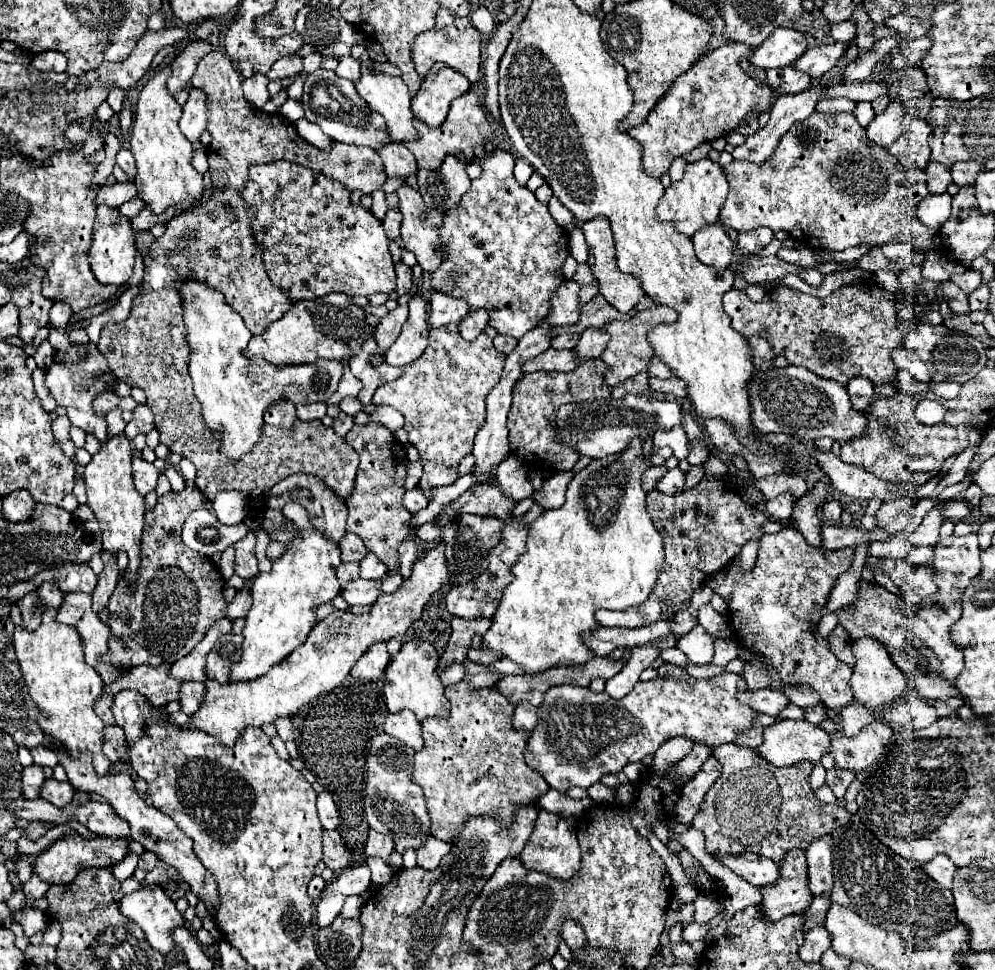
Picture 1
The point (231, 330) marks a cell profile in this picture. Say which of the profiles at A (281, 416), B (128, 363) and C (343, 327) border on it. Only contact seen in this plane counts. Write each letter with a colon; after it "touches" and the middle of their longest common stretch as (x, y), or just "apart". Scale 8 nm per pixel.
A: touches (275, 405)
B: touches (189, 359)
C: touches (288, 364)

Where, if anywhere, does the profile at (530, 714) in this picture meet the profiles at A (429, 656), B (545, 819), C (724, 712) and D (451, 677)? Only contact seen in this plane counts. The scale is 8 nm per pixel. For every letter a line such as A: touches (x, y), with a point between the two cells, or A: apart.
A: apart
B: apart
C: touches (537, 719)
D: apart

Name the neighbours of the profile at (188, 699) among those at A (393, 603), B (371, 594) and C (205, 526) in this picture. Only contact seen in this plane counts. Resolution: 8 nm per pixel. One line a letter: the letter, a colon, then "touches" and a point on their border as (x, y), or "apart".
A: touches (204, 699)
B: apart
C: apart

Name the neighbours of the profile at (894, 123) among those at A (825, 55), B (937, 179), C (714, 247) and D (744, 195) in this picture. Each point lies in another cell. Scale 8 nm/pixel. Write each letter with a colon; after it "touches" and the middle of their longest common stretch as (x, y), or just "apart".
A: apart
B: apart
C: apart
D: touches (873, 141)

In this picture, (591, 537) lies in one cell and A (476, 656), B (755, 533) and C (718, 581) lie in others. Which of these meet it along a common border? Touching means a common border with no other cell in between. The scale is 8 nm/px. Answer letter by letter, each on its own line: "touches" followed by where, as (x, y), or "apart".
A: touches (491, 652)
B: touches (658, 570)
C: apart

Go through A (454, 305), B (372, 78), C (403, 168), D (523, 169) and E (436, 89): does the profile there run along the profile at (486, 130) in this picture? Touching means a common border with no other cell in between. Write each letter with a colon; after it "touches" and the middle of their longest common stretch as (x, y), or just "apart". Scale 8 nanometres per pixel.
A: apart
B: touches (417, 133)
C: touches (412, 155)
D: apart
E: touches (446, 114)

